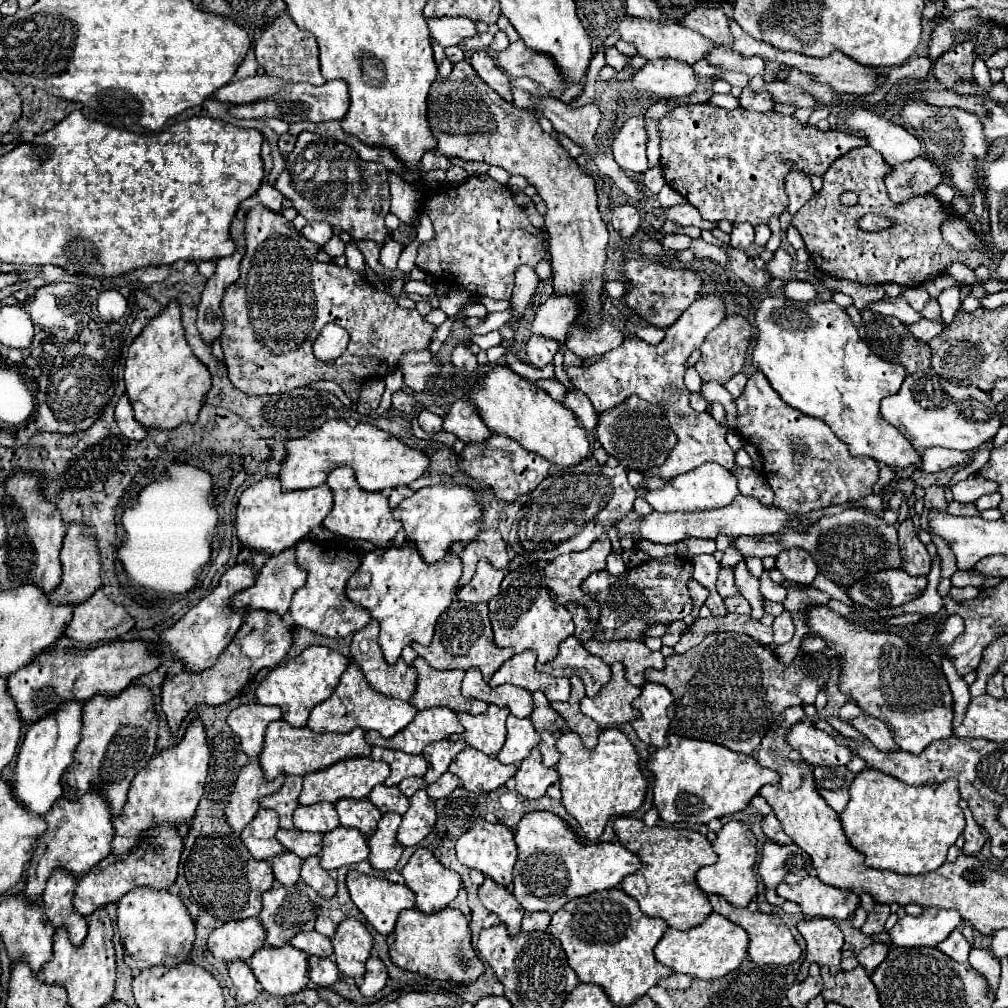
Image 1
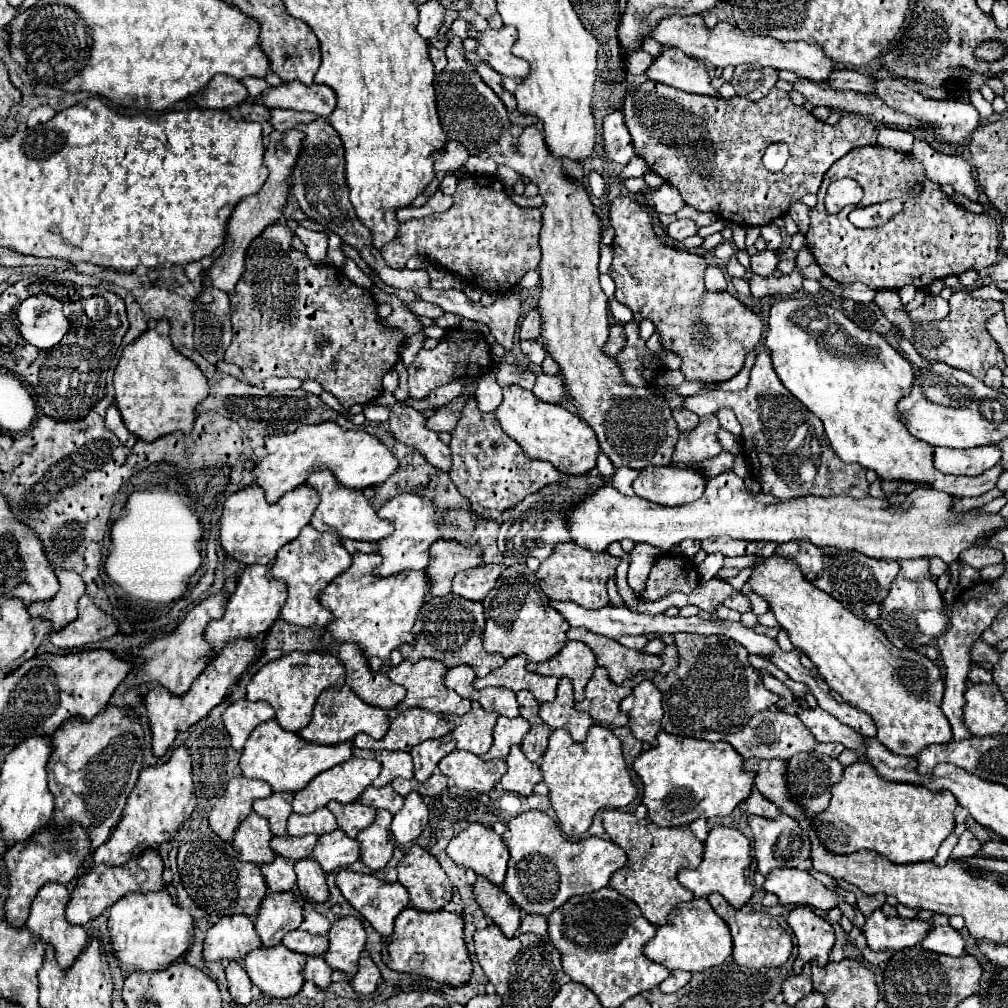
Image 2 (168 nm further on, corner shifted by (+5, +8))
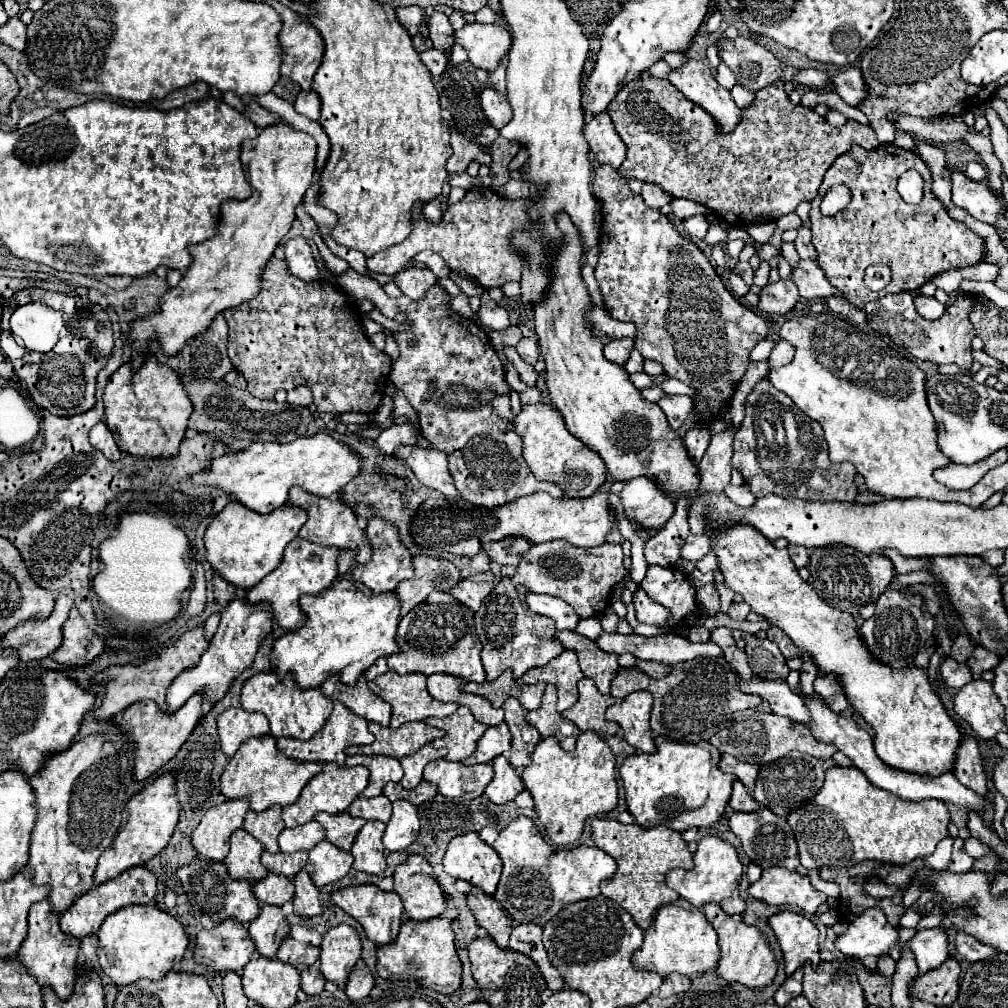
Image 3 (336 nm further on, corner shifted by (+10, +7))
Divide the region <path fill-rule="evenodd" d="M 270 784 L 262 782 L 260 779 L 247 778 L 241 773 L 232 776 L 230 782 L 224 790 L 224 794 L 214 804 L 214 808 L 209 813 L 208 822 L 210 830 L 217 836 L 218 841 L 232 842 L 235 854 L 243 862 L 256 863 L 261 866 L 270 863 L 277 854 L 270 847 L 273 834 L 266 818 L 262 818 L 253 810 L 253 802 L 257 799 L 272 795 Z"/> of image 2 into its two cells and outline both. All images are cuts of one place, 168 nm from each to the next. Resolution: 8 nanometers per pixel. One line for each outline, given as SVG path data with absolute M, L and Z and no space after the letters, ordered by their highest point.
M241 773L232 776L224 794L214 804L209 813L210 830L218 841L225 843L233 840L234 832L240 823L253 810L253 802L272 795L270 784L260 779L247 778Z
M252 810L234 832L231 842L240 861L261 866L270 863L277 856L270 847L272 837L266 818Z

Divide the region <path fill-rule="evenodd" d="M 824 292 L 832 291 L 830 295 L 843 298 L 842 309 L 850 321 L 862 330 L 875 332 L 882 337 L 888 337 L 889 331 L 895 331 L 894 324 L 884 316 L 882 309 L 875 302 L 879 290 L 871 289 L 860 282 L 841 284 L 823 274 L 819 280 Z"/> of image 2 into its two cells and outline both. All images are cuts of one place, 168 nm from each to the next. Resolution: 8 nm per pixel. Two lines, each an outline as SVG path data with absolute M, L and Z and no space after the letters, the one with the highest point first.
M823 274L822 280L819 280L824 292L832 291L830 295L841 297L843 299L852 300L858 303L872 303L875 302L875 297L879 290L871 289L867 285L860 282L852 284L841 284L834 281L834 279Z
M843 299L842 309L850 321L858 325L862 330L875 332L882 337L888 337L889 331L895 331L894 324L884 316L882 309L876 302L858 303Z

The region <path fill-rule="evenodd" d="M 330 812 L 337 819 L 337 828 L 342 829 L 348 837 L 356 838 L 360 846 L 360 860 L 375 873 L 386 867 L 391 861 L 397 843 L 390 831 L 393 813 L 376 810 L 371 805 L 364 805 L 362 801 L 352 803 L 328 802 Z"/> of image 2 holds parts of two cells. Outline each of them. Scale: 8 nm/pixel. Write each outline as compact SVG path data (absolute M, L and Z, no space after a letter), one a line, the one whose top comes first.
M362 801L352 803L328 802L330 812L337 819L337 828L342 829L348 837L355 838L360 831L372 825L377 810L371 805L364 805Z
M377 810L372 825L355 837L360 846L360 860L375 873L391 861L397 843L390 831L393 813Z

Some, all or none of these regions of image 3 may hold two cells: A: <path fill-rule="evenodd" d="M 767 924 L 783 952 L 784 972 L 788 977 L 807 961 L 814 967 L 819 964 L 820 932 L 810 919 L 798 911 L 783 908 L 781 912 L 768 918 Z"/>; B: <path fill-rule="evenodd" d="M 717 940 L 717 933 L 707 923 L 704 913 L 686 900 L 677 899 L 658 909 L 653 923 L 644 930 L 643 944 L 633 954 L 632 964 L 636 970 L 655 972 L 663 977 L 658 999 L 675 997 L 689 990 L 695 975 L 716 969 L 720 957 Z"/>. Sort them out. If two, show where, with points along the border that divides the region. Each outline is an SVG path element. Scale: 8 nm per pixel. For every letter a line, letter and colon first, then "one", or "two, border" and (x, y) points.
A: one
B: two, border (663, 977), (671, 972), (677, 972), (692, 978)

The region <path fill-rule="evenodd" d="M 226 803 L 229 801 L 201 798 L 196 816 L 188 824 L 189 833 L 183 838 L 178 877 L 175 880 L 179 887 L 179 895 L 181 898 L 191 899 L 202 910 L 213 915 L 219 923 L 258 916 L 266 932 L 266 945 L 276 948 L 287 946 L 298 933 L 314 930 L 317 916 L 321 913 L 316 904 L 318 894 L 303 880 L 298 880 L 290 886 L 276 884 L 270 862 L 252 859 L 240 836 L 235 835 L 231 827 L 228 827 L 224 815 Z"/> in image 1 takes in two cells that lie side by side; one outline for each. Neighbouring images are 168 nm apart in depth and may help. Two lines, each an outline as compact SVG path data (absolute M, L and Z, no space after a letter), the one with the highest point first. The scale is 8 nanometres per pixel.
M201 798L196 816L188 824L189 833L183 838L178 877L175 880L181 898L191 899L202 910L213 915L219 923L259 916L263 893L276 882L270 862L252 859L240 836L235 835L231 827L228 827L224 815L226 803L229 803L229 801Z
M298 880L290 886L275 883L265 891L258 918L266 932L266 945L281 948L290 944L291 939L298 933L313 931L317 916L321 913L316 904L317 896L315 890L308 887L303 880Z

